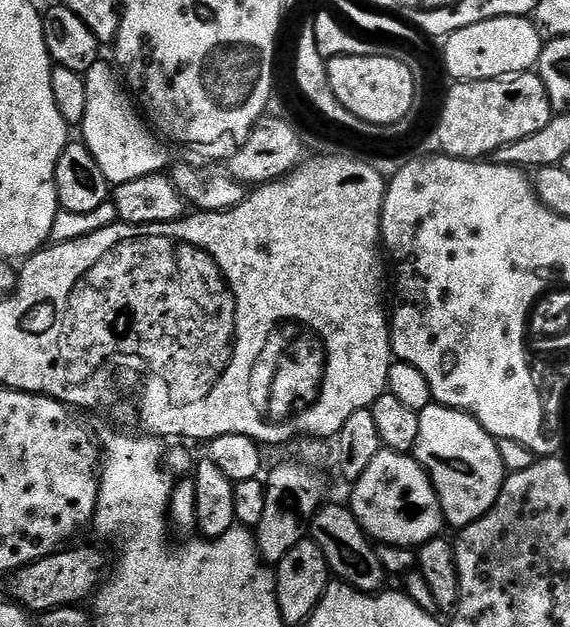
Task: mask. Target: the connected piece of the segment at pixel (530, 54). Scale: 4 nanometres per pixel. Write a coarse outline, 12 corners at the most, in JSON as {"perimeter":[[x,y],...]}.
{"perimeter":[[501,16],[445,37],[451,81],[531,71],[544,37]]}

